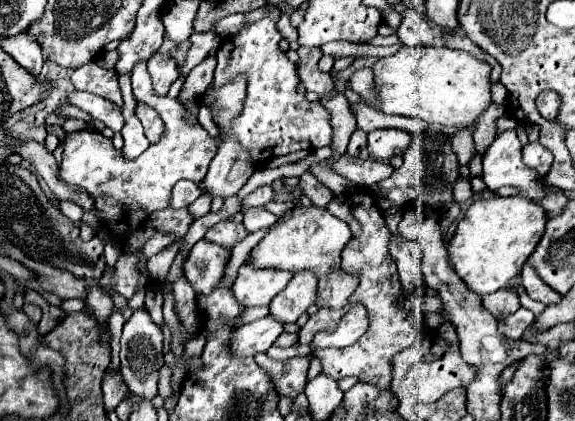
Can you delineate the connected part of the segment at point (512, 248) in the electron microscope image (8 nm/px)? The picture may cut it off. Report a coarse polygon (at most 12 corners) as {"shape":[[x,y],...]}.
{"shape":[[524,196],[478,200],[448,244],[476,294],[506,288],[548,222]]}

